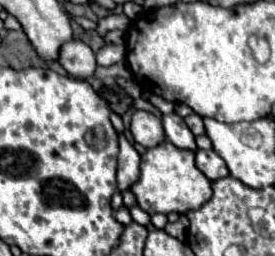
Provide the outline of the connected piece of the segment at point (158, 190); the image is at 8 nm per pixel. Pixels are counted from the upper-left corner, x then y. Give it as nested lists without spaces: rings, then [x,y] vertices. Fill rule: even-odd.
[[[169,140],[161,142],[155,148],[149,148],[141,156],[141,176],[139,182],[131,186],[131,192],[137,198],[137,204],[149,214],[185,214],[189,210],[201,208],[211,198],[211,182],[207,176],[195,166],[195,152],[177,150]]]

